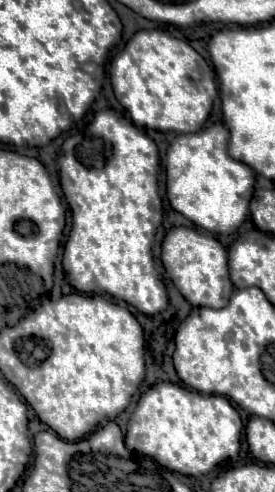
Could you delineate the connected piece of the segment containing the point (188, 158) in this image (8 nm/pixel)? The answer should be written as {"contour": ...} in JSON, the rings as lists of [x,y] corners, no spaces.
{"contour":[[[212,124],[198,132],[176,136],[166,158],[166,192],[172,208],[204,230],[216,234],[232,234],[248,216],[256,176],[250,166],[230,158],[226,146],[226,126]]]}

